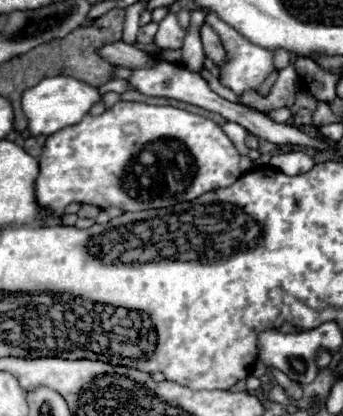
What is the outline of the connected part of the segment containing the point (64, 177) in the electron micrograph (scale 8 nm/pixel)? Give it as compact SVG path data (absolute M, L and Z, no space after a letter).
M118 101L102 115L94 117L88 113L80 123L64 127L46 139L44 151L40 155L36 197L40 205L54 213L64 213L64 209L74 201L90 203L100 209L118 207L122 211L144 211L150 209L152 199L168 197L176 201L192 201L202 193L232 185L242 175L238 161L240 153L232 141L224 135L218 123L206 117L178 107Z

